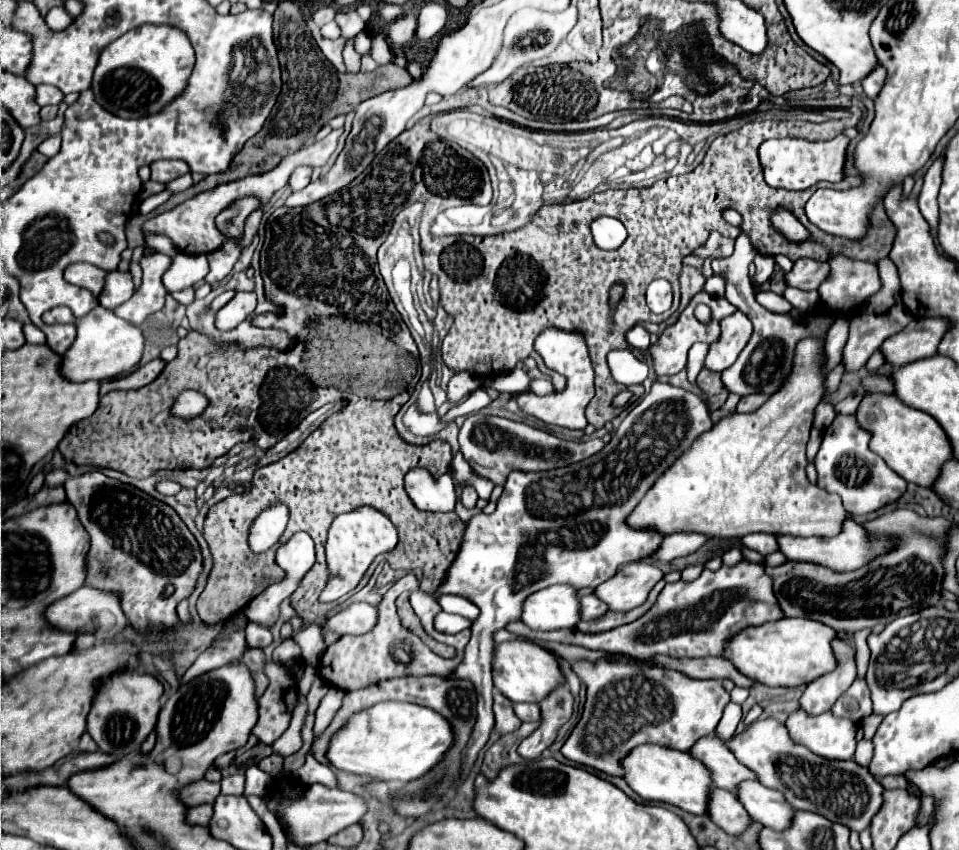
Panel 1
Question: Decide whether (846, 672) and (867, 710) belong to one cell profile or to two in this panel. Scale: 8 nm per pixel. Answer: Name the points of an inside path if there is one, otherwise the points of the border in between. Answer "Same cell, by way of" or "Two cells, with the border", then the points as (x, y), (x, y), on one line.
Two cells, with the border (831, 711), (839, 696), (844, 694), (858, 678)

